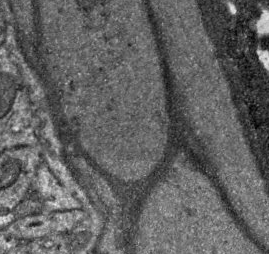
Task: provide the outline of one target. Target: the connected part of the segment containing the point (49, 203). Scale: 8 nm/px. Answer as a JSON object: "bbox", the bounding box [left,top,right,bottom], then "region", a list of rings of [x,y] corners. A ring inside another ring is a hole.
{"bbox":[33,162,82,212],"region":[[[44,162],[37,168],[33,190],[41,199],[41,211],[53,212],[82,209],[82,203],[62,187]]]}

